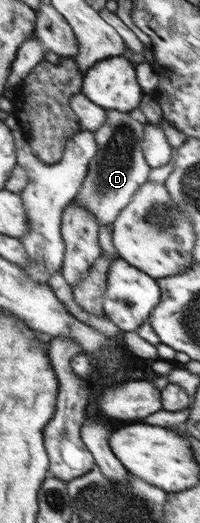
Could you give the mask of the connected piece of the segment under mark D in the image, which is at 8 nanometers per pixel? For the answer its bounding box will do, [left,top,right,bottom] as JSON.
[71,109,151,227]

